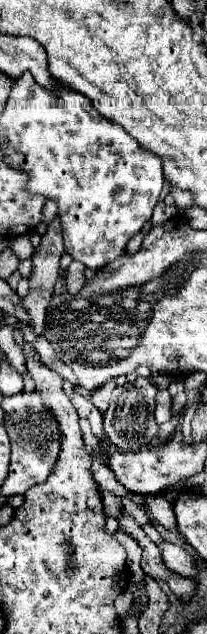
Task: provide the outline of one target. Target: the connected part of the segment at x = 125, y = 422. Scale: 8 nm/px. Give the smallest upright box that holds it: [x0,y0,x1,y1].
[103,378,159,452]

